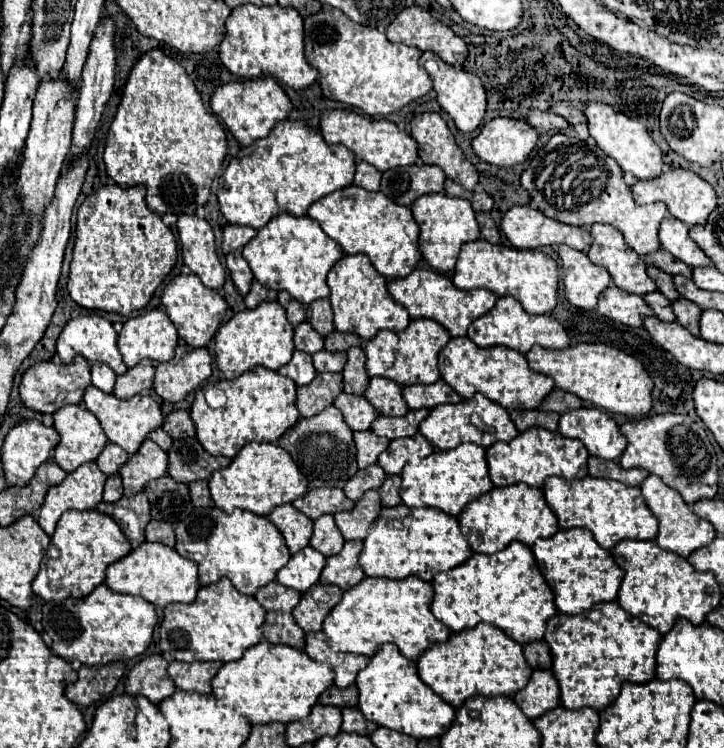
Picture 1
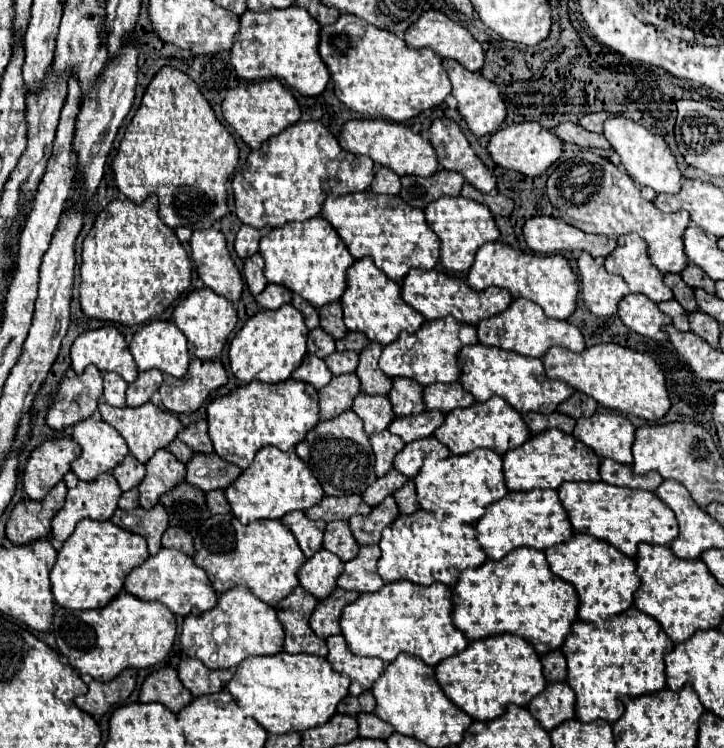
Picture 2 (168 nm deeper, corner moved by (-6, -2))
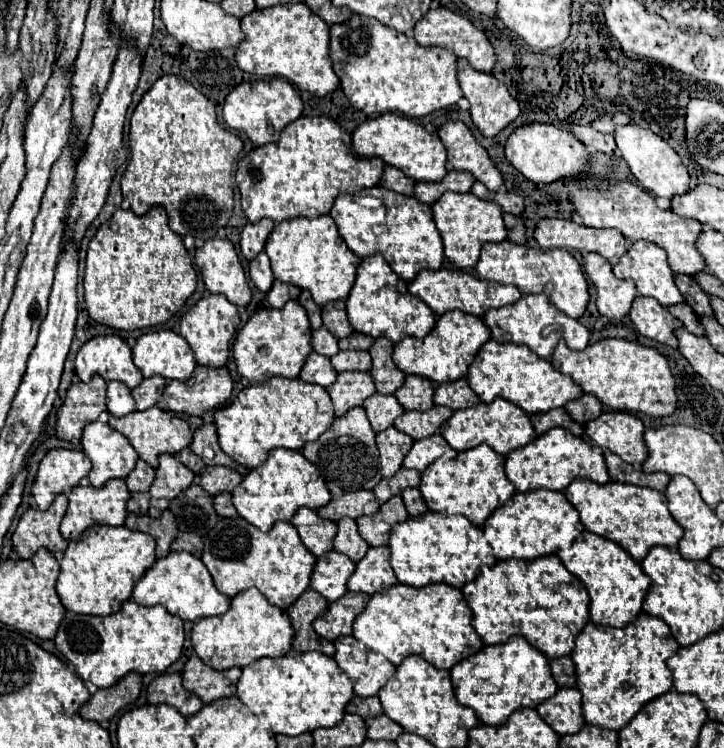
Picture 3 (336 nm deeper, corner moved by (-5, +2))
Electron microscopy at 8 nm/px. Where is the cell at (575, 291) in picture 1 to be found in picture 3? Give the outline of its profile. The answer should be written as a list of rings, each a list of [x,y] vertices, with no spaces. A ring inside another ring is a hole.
[[[587,253],[583,257],[585,273],[595,287],[597,309],[601,315],[619,319],[629,313],[631,303],[637,295],[635,283],[631,279],[617,279],[611,271],[611,263],[597,253]]]

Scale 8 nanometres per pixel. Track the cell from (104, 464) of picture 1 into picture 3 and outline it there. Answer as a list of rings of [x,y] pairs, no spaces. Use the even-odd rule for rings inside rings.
[[[137,459],[135,469],[127,475],[125,483],[127,483],[127,489],[131,493],[133,491],[149,491],[153,479],[155,479],[155,471],[143,459]]]

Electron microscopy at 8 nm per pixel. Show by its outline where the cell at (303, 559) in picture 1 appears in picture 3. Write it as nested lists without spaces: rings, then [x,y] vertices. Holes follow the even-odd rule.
[[[327,551],[325,555],[317,557],[311,583],[309,587],[317,593],[321,593],[329,603],[339,599],[347,591],[347,579],[353,573],[355,563],[337,551]]]

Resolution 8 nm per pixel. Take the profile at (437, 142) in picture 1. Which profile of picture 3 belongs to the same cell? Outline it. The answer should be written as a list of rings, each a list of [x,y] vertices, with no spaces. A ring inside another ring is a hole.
[[[463,121],[443,123],[439,129],[439,139],[447,149],[447,163],[451,169],[469,171],[489,191],[497,191],[503,185],[501,173]]]

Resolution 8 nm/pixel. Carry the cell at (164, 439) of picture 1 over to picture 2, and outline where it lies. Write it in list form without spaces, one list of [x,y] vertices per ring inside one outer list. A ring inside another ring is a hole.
[[[176,439],[176,441],[172,441],[170,445],[168,445],[168,451],[178,459],[178,461],[182,461],[182,463],[188,463],[190,459],[192,459],[192,449],[188,447],[188,445],[184,445],[180,439]]]

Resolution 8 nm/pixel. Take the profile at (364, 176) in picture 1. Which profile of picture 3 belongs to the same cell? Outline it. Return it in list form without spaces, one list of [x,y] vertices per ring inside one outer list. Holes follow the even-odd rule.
[[[387,165],[385,171],[383,171],[383,177],[379,181],[381,187],[387,187],[395,193],[401,193],[401,195],[411,195],[411,187],[413,187],[413,179],[407,179],[407,175],[403,175],[403,171]]]

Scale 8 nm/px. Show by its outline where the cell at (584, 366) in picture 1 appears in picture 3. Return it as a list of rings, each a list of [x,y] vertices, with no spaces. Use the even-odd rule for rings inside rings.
[[[601,339],[593,345],[587,345],[583,351],[573,351],[565,343],[559,343],[551,363],[557,371],[571,375],[585,393],[595,395],[603,405],[615,411],[665,417],[677,407],[675,379],[669,371],[667,359],[653,347],[625,339]]]

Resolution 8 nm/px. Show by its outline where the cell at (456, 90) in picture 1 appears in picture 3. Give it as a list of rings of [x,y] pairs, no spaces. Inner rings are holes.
[[[467,59],[457,61],[457,79],[459,79],[459,85],[461,85],[463,97],[471,105],[469,113],[473,117],[473,123],[479,127],[481,135],[495,137],[503,127],[507,127],[519,115],[519,103],[509,95],[507,87],[499,79],[495,79],[491,73],[483,73],[483,71],[473,69],[467,63]]]

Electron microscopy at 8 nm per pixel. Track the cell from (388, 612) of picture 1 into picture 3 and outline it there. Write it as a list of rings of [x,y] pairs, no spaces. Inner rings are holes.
[[[447,583],[425,587],[393,585],[383,593],[371,595],[365,611],[353,623],[353,637],[369,651],[381,653],[393,665],[399,665],[409,655],[421,655],[437,669],[451,669],[465,655],[473,655],[483,641],[471,627],[471,611],[463,603],[461,589]]]

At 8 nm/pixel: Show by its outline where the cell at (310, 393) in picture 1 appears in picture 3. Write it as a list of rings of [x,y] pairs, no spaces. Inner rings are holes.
[[[339,373],[327,391],[333,399],[335,417],[341,417],[349,409],[361,405],[369,395],[373,395],[375,385],[369,373]]]

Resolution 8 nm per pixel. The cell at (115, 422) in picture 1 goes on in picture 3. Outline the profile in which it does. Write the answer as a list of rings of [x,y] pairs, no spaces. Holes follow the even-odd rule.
[[[151,407],[147,411],[133,411],[129,415],[123,415],[123,417],[115,417],[115,415],[109,415],[109,425],[113,429],[117,429],[119,433],[123,433],[133,449],[137,451],[137,455],[147,461],[151,467],[157,467],[157,457],[163,455],[163,453],[177,453],[181,451],[183,447],[187,447],[191,443],[191,429],[187,425],[185,419],[177,417],[175,413],[171,411],[165,411],[161,407]]]

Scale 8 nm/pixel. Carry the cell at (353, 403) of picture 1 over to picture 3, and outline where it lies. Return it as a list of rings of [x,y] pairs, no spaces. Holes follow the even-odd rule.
[[[373,393],[365,403],[363,403],[369,423],[373,427],[375,433],[385,431],[387,427],[393,425],[393,421],[405,413],[405,409],[397,403],[397,399],[393,395],[381,395],[381,393]]]

